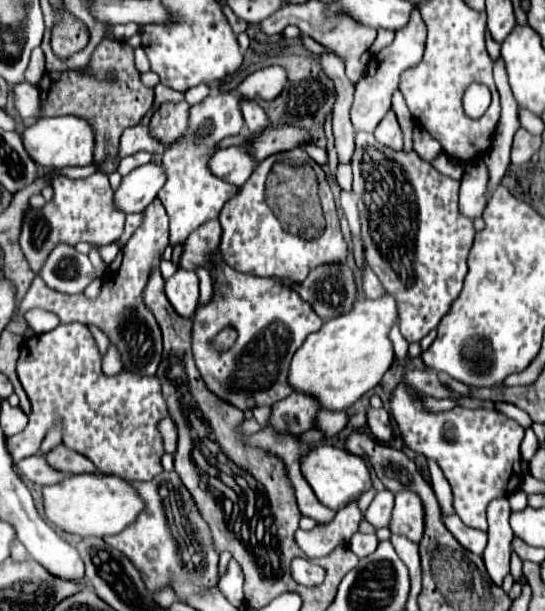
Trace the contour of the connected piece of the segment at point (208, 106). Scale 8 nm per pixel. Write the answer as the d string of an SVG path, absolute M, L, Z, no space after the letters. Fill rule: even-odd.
M212 93L202 103L190 107L188 133L170 143L162 155L162 169L166 183L158 193L158 199L170 217L170 245L182 245L188 235L210 219L218 219L222 207L238 195L238 187L218 179L210 171L210 159L216 153L216 145L224 137L234 137L242 131L244 121L240 113L240 101L232 93Z

